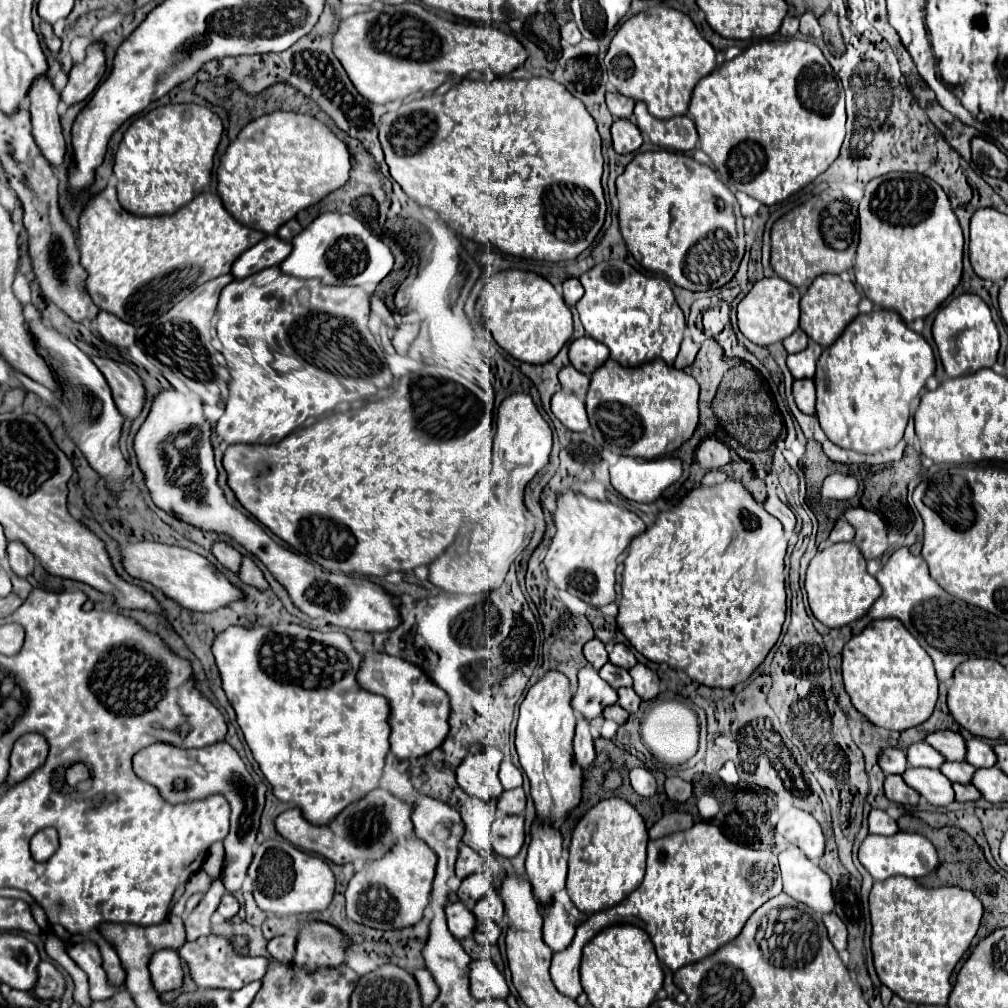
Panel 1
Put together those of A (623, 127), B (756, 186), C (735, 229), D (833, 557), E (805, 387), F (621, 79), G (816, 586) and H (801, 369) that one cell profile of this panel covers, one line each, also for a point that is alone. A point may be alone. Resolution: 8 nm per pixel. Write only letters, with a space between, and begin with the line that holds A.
A
B
C
D G
E
F
H

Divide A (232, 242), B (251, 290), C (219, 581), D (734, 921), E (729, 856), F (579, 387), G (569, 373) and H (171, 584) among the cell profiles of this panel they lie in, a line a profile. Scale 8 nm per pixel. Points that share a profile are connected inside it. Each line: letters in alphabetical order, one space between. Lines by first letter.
A
B
C H
D E
F G

